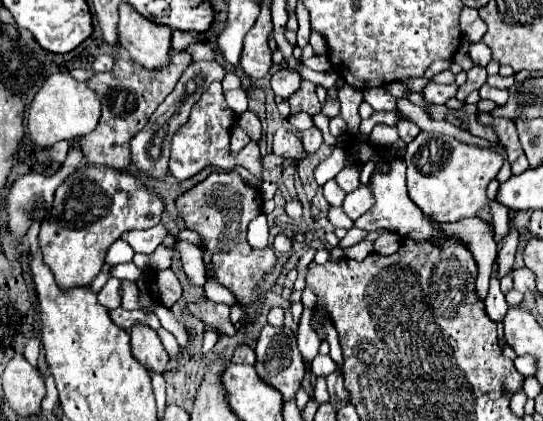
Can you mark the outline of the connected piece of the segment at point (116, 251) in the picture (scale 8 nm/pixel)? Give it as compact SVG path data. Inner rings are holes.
M116 240L112 244L112 248L108 250L108 256L106 256L106 264L114 266L118 262L132 262L132 256L134 256L134 250L124 242L124 240Z

